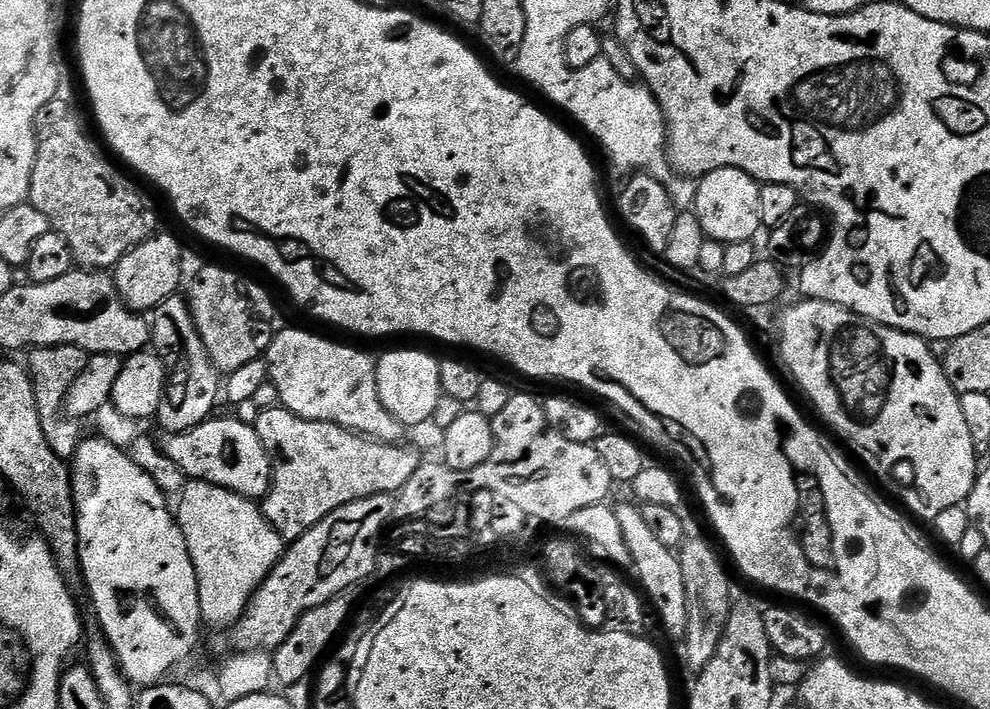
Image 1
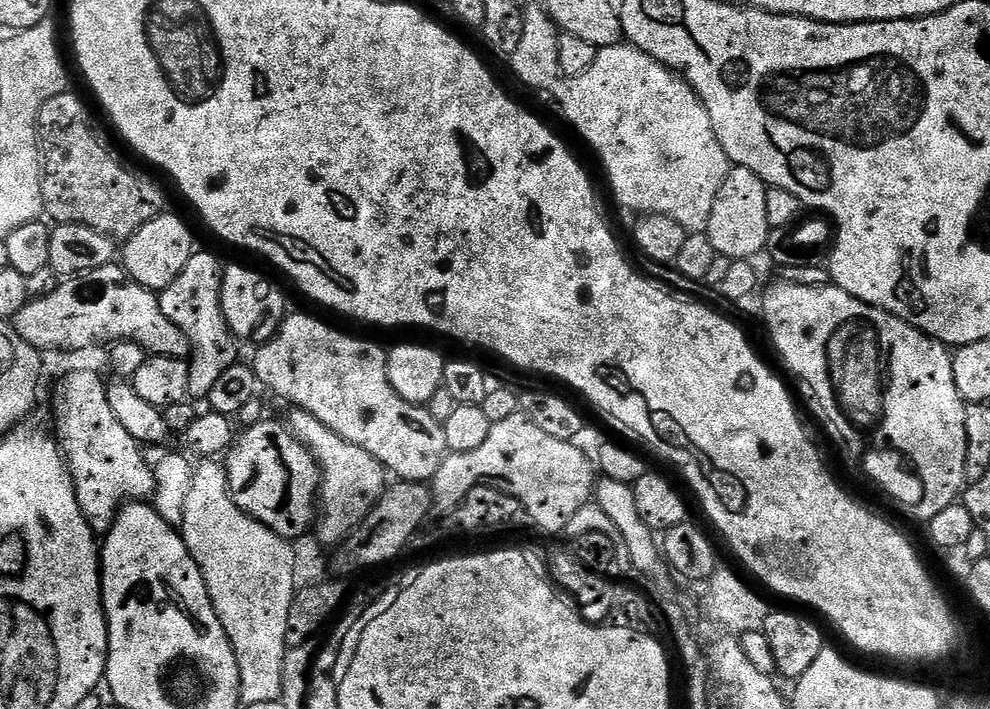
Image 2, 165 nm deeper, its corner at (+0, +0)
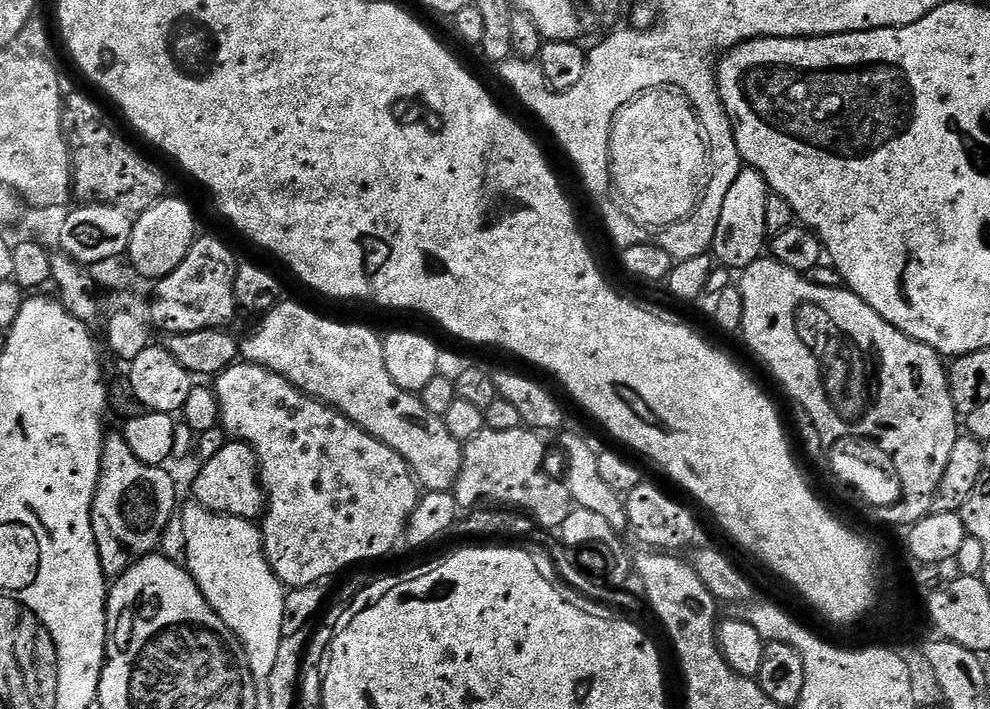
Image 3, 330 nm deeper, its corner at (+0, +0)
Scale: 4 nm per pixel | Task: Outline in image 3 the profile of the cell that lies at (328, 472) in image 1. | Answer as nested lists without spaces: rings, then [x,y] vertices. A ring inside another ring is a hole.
[[[229,442],[222,446],[214,458],[199,465],[200,473],[192,484],[192,493],[196,501],[211,512],[220,512],[223,516],[237,516],[243,520],[259,521],[266,511],[266,493],[260,475],[260,466],[255,450],[251,445],[241,442]]]

